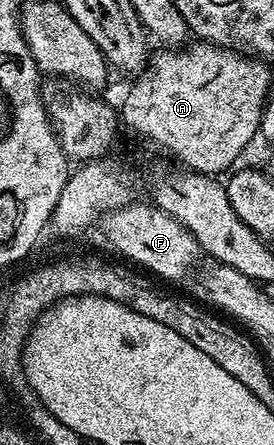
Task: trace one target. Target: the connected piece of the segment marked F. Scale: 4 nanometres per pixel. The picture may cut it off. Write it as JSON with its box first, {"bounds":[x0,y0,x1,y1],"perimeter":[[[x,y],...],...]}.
{"bounds":[101,201,201,279],"perimeter":[[[128,201],[123,206],[104,214],[101,228],[103,227],[104,233],[107,234],[108,241],[125,258],[132,259],[127,261],[136,268],[152,276],[160,275],[163,279],[181,278],[198,259],[201,259],[201,248],[193,233],[189,233],[189,229],[182,227],[172,215],[165,214],[162,209],[150,202],[135,202]]]}

